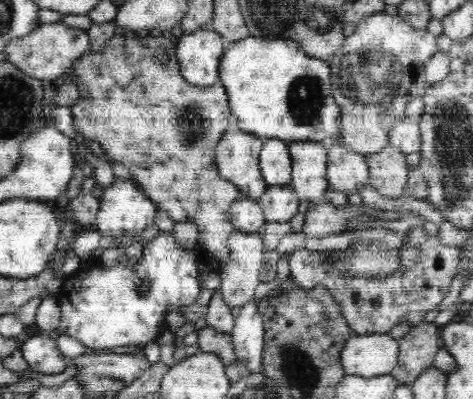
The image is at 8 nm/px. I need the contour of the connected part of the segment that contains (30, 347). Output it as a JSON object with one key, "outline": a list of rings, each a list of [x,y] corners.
{"outline":[[[50,333],[28,338],[17,355],[28,363],[30,370],[42,374],[60,374],[69,364],[68,358],[56,345],[56,337]]]}

